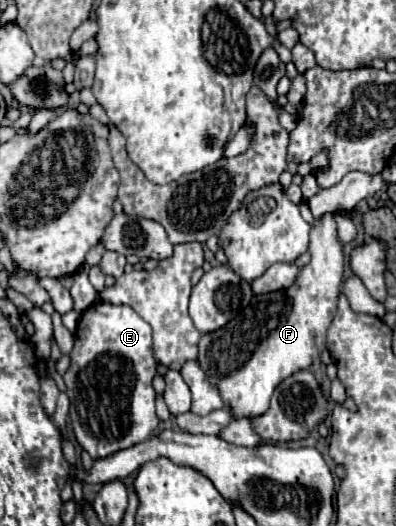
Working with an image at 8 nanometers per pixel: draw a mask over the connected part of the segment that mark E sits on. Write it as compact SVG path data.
M97 301L83 313L79 321L75 347L69 357L71 365L63 379L67 385L67 395L71 399L69 417L77 443L93 459L101 459L149 439L153 429L159 425L159 419L155 415L155 391L151 385L157 371L151 351L151 325L145 323L129 305L111 305L105 301Z

